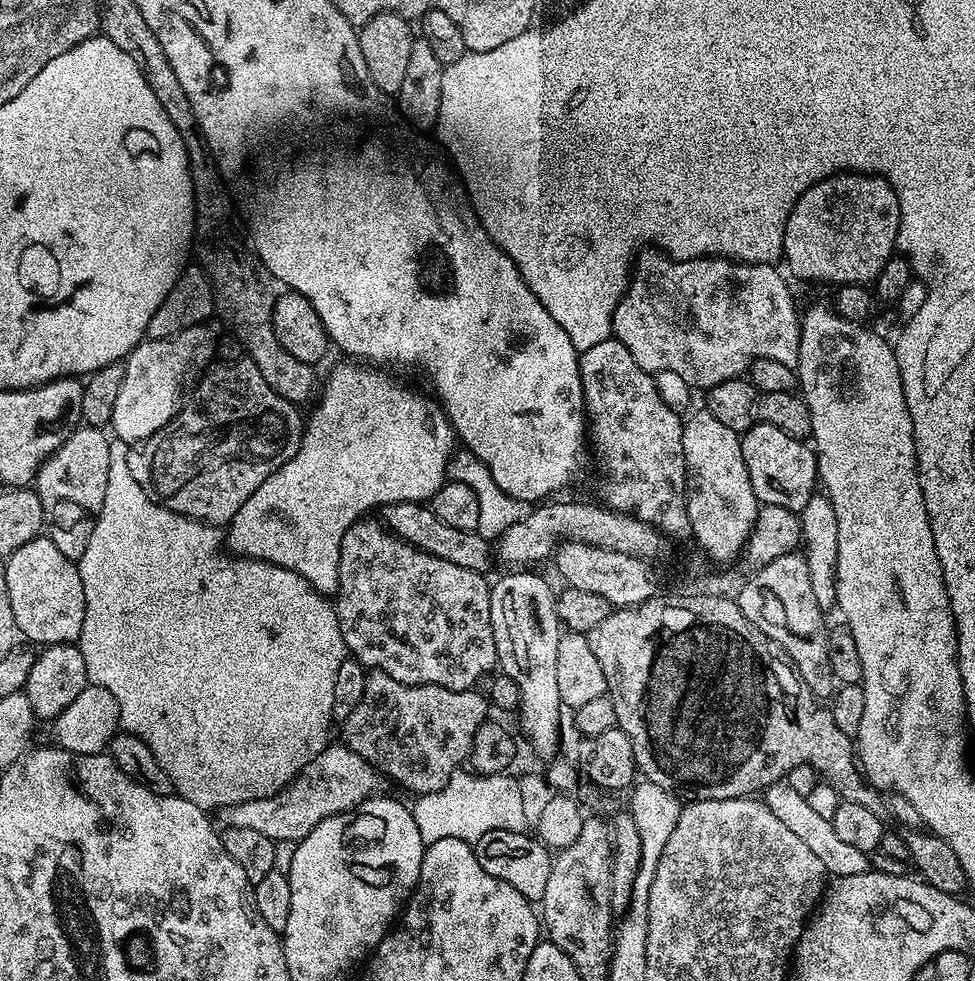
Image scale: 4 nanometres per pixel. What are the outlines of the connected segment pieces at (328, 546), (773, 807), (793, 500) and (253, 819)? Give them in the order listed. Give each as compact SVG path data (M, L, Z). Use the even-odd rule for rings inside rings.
M364 362L344 363L348 364L338 365L325 380L323 377L316 409L309 416L307 413L294 458L270 474L270 478L242 502L242 510L234 514L226 528L227 547L232 547L237 557L265 560L294 570L294 574L310 582L314 591L325 594L335 593L338 586L338 554L348 527L367 517L371 508L398 502L431 501L433 494L446 483L448 463L454 455L452 447L458 444L448 416L431 395L423 396L395 384L384 373L387 371L379 367Z
M787 782L767 785L763 789L762 799L764 805L771 810L774 816L780 819L822 861L825 873L829 877L849 876L850 874L862 874L869 871L869 853L857 850L854 846L842 842L842 838L838 838L838 833L834 830L832 821L822 818L822 814L817 814L814 811L814 806L810 806L808 797L797 794Z
M756 422L741 435L740 445L746 472L750 474L750 484L761 505L786 506L799 514L818 492L816 454L805 441L790 438L790 434L778 430L778 426Z
M343 742L329 743L328 747L323 748L317 756L303 768L303 770L294 777L291 784L285 786L280 792L275 792L273 796L258 798L250 802L241 804L232 804L228 808L219 809L218 816L224 819L222 822L224 828L233 828L234 826L246 826L246 830L256 830L258 834L264 834L271 840L290 840L297 841L302 839L318 822L330 818L343 812L351 812L357 808L364 800L377 791L376 788L382 783L382 777L376 769L371 768L354 750L350 750Z

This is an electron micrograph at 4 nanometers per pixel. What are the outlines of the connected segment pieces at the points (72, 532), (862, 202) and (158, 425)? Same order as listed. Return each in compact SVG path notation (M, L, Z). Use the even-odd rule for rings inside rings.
M77 426L72 433L44 459L36 472L34 491L44 511L44 532L66 558L80 561L86 542L96 525L96 515L106 498L106 482L110 475L110 440L105 429Z
M837 172L799 196L784 230L783 263L796 278L822 284L873 283L896 252L901 206L883 176Z
M196 324L165 340L141 340L123 361L124 377L114 401L111 435L125 446L131 446L141 444L150 434L162 430L180 411L189 385L213 363L215 348L216 340L204 324Z

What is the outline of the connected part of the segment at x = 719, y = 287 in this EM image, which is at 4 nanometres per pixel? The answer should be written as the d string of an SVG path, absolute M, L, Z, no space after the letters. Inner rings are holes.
M645 250L636 257L634 261L634 271L628 281L628 291L620 299L612 315L612 336L634 354L634 362L642 366L642 370L653 374L669 372L672 376L677 376L680 380L685 380L688 384L693 384L696 388L707 390L716 384L721 384L727 380L737 379L741 374L747 373L752 367L752 361L760 358L774 358L774 362L782 362L782 366L790 366L795 369L800 357L800 318L801 313L796 312L796 304L792 301L792 292L788 289L786 281L780 277L781 269L771 264L746 264L743 260L730 260L722 256L700 256L696 260L673 260L666 258L665 253L659 250Z

